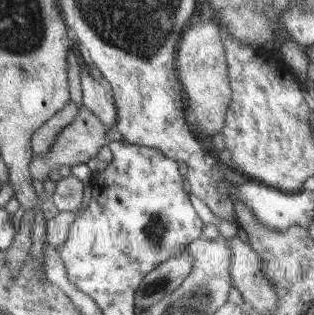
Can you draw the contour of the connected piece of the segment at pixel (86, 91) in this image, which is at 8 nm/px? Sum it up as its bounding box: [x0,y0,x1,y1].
[81,71,117,129]

